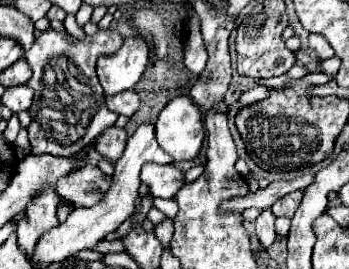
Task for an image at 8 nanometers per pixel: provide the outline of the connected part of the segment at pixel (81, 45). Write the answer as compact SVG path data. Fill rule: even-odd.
M113 29L109 31L97 31L93 37L85 37L83 41L77 41L73 45L67 45L67 41L57 33L57 31L43 31L37 41L33 43L33 47L25 53L25 59L33 71L33 77L29 79L29 87L35 91L33 95L33 105L29 109L31 113L31 125L29 125L29 141L33 147L35 155L43 155L43 153L53 153L53 155L73 155L77 153L77 149L87 147L97 135L101 135L109 125L115 125L117 121L117 113L105 109L105 95L103 89L99 85L97 79L97 57L99 55L113 55L117 47L123 45L123 39L119 37L119 33L115 33ZM51 121L59 121L63 123L63 131L57 133L49 123Z

